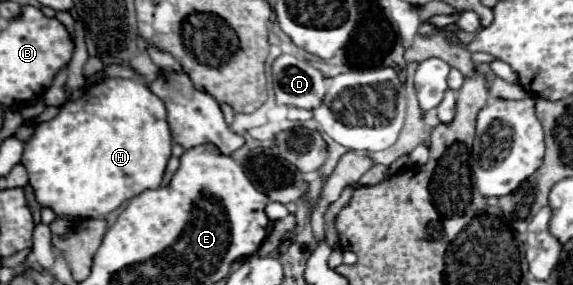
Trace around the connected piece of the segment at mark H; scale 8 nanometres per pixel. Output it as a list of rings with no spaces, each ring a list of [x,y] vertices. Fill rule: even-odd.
[[[115,77],[93,85],[81,99],[63,103],[57,117],[39,123],[31,141],[25,143],[21,163],[29,173],[29,185],[35,191],[37,203],[53,209],[57,217],[77,221],[81,217],[105,217],[137,193],[159,189],[171,147],[173,141],[165,121],[163,101],[143,81]]]

